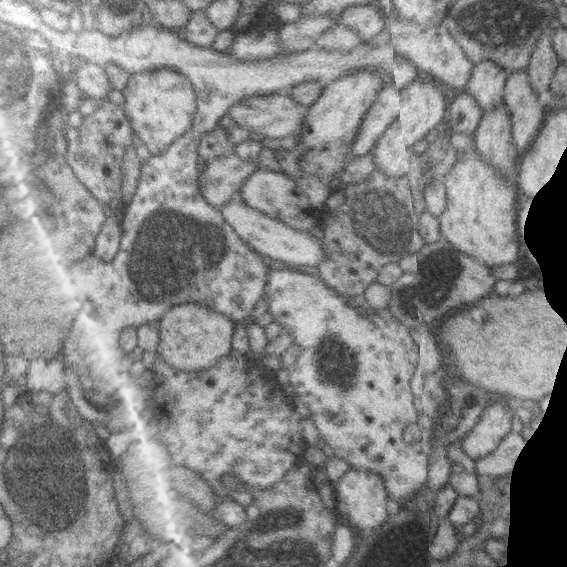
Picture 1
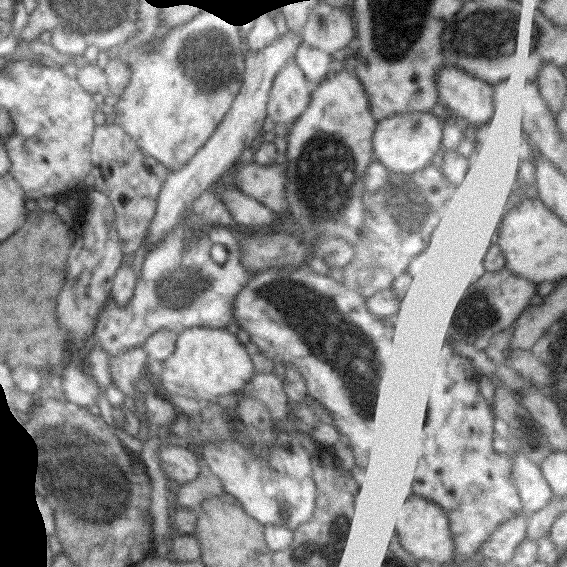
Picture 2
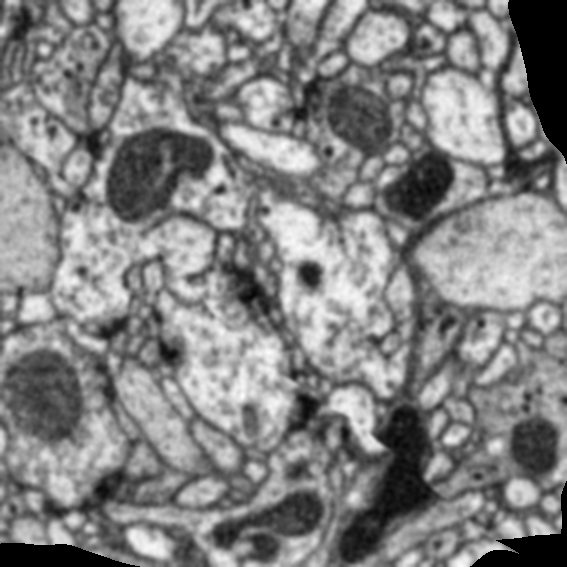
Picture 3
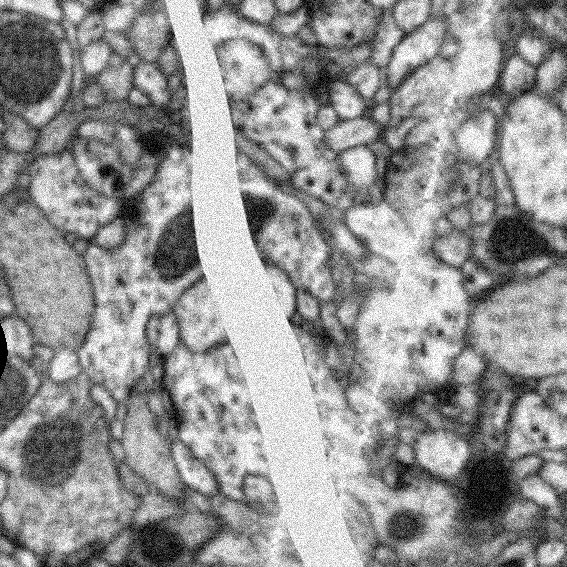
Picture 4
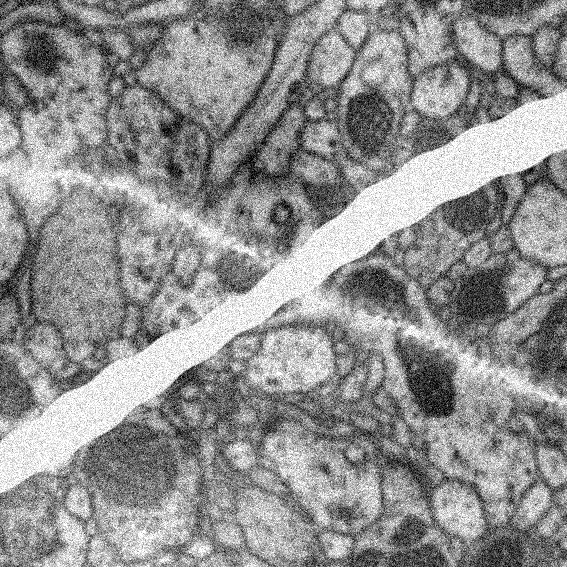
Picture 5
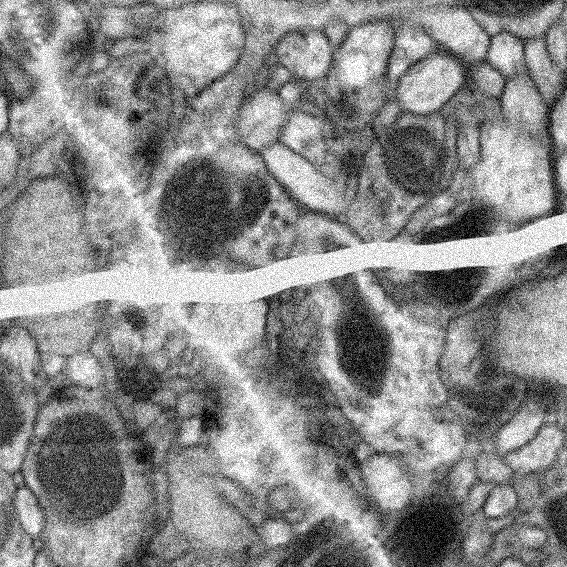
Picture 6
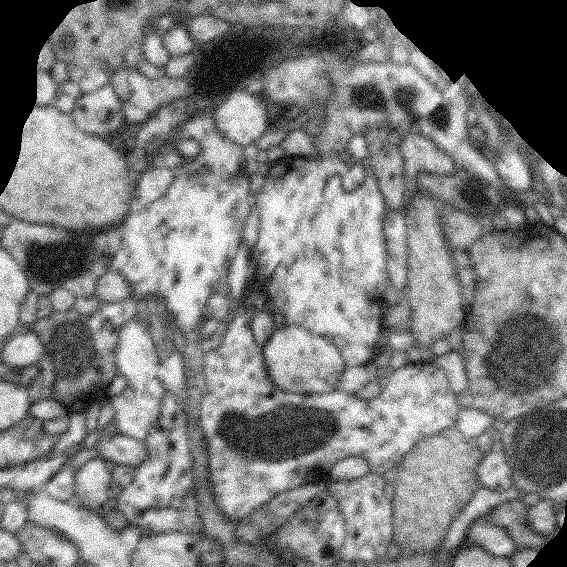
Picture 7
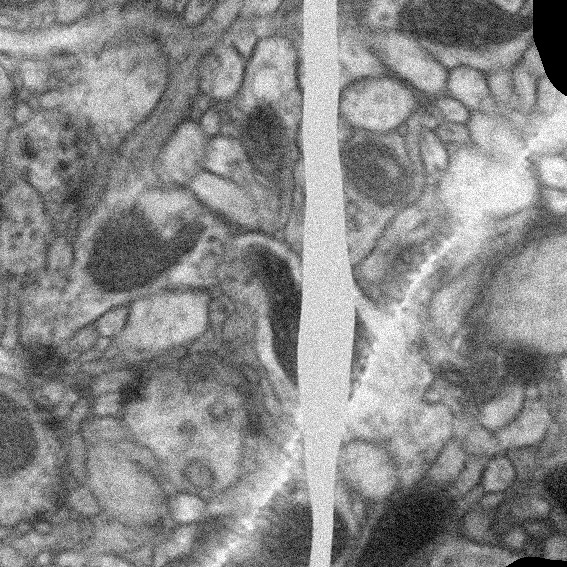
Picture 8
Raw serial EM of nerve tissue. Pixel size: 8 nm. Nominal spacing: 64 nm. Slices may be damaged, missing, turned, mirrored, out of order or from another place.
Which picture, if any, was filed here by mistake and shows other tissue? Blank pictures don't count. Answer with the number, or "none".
none

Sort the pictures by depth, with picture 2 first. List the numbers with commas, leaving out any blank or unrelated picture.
2, 5, 8, 6, 1, 3, 7, 4

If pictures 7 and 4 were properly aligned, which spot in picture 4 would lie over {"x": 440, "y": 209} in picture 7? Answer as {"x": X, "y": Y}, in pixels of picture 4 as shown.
{"x": 171, "y": 517}

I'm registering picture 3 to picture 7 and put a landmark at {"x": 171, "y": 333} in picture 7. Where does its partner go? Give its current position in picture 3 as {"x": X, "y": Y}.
{"x": 289, "y": 195}

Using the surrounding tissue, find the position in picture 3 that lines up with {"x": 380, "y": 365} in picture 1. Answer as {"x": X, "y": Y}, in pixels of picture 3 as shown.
{"x": 355, "y": 278}

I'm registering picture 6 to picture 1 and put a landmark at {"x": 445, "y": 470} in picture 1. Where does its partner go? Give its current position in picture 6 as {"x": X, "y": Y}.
{"x": 479, "y": 464}

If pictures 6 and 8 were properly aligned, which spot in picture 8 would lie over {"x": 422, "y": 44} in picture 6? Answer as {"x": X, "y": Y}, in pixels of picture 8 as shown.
{"x": 363, "y": 61}

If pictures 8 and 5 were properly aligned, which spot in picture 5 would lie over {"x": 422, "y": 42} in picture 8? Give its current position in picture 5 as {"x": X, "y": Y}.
{"x": 482, "y": 16}

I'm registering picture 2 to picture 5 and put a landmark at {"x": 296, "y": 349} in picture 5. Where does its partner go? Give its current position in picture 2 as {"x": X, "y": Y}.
{"x": 210, "y": 347}

